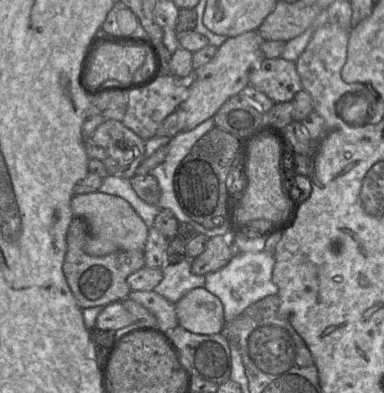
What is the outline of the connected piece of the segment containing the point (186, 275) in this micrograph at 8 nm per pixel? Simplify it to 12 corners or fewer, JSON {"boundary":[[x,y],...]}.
{"boundary":[[184,259],[162,267],[153,291],[176,303],[204,287],[205,275],[193,274]]}

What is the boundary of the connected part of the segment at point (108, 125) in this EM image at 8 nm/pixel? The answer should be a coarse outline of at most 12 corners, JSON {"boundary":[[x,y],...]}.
{"boundary":[[105,120],[90,140],[131,180],[146,141],[122,121]]}

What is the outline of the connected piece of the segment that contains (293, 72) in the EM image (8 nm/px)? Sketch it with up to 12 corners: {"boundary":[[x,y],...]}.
{"boundary":[[264,59],[249,84],[274,103],[293,101],[302,83],[293,61]]}

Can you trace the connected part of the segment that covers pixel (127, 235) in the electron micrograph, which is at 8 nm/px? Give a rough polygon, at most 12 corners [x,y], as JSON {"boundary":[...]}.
{"boundary":[[123,198],[71,199],[86,254],[144,250],[149,227]]}

